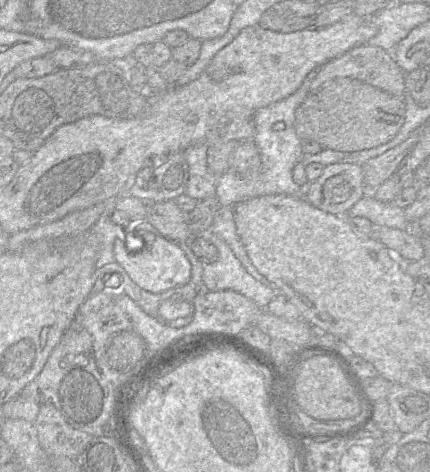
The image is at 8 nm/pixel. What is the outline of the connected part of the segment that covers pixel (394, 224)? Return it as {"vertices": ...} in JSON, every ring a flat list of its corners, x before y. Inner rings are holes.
{"vertices":[[372,192,364,195,347,214,348,217,365,217,375,227,411,230,411,223,406,219,404,209,392,202,384,203,376,200]]}

